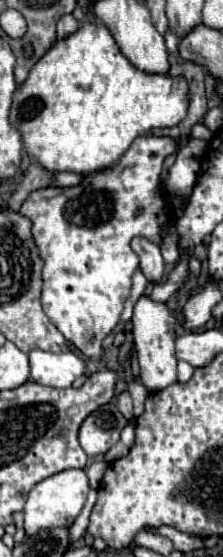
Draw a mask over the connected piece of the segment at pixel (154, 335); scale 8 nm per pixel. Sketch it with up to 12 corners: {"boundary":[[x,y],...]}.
{"boundary":[[140,296],[134,346],[140,382],[158,392],[176,382],[180,320]]}

